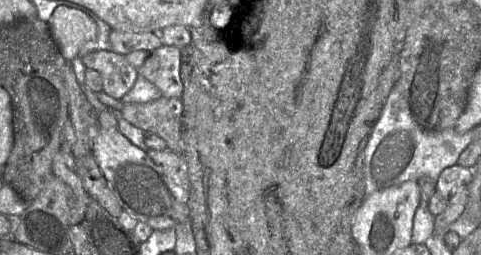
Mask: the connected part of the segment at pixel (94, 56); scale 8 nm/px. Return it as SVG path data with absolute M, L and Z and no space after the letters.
M97 50L81 58L87 69L98 71L102 77L102 91L115 99L122 97L134 86L138 70L125 56L110 50Z

